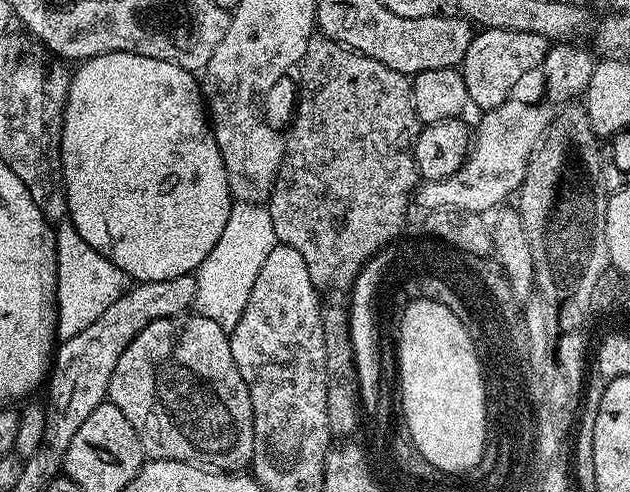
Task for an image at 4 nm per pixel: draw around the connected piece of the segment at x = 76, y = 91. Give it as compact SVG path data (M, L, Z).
M103 53L80 64L78 71L72 72L69 80L69 92L65 102L65 116L61 130L61 168L65 174L65 196L69 206L68 222L73 228L107 261L119 265L130 280L138 283L147 281L167 281L171 277L192 275L197 266L215 249L215 241L219 241L219 233L223 233L223 225L227 225L229 210L235 202L229 194L229 182L223 165L223 157L219 153L219 145L213 136L213 128L207 118L207 108L196 74L171 61L159 61L155 57L143 57L135 53Z

